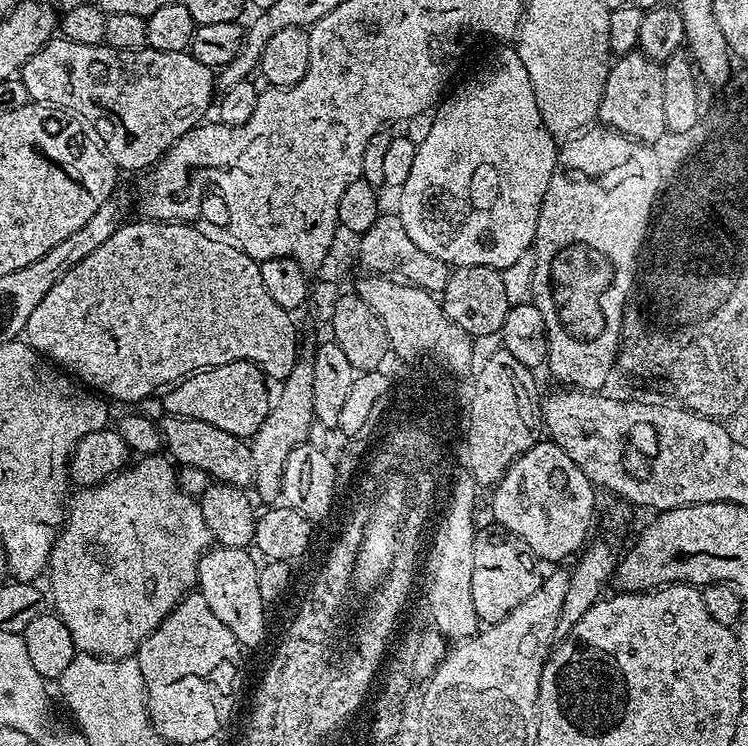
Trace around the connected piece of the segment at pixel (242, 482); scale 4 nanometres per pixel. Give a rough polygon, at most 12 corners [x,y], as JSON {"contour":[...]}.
{"contour":[[167,414],[158,431],[177,465],[247,489],[252,453],[210,422]]}

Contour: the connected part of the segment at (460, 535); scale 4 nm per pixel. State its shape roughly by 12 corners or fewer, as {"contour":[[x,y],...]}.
{"contour":[[461,470],[431,529],[422,584],[445,641],[476,635],[478,485]]}

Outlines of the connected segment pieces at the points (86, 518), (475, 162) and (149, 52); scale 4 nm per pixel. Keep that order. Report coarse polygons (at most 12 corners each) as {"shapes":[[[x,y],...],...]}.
{"shapes":[[[173,461],[66,504],[46,577],[77,653],[131,657],[213,543]],[[501,48],[439,101],[398,190],[456,268],[536,243],[558,144]],[[49,40],[29,101],[87,122],[143,173],[207,117],[191,51]]]}

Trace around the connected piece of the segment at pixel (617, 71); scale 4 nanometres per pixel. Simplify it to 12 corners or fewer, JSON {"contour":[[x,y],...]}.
{"contour":[[639,50],[608,69],[599,123],[643,144],[668,131],[663,67]]}

